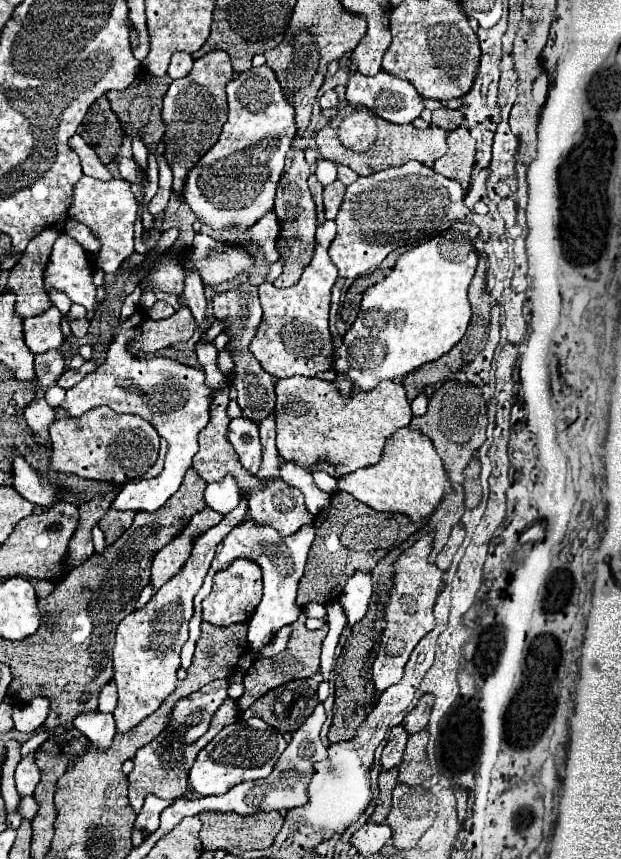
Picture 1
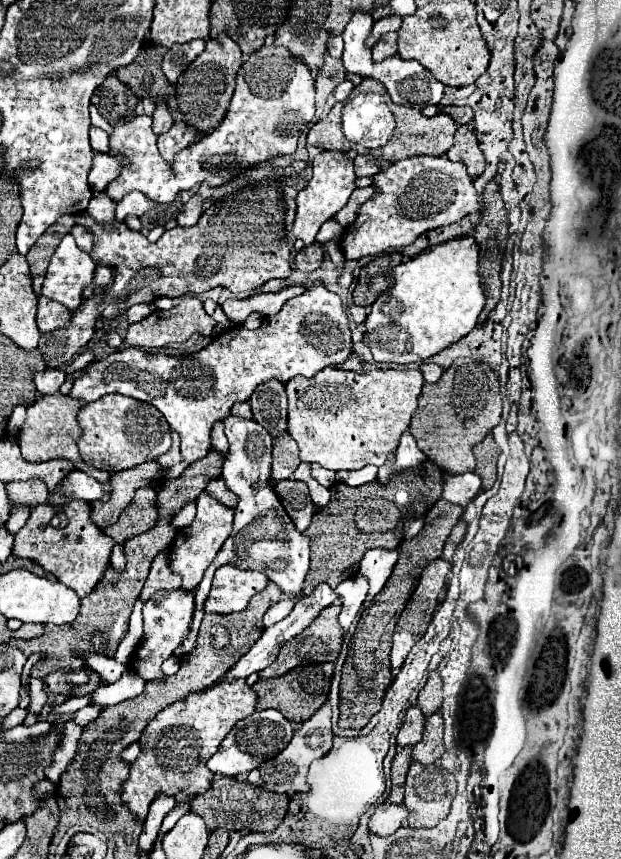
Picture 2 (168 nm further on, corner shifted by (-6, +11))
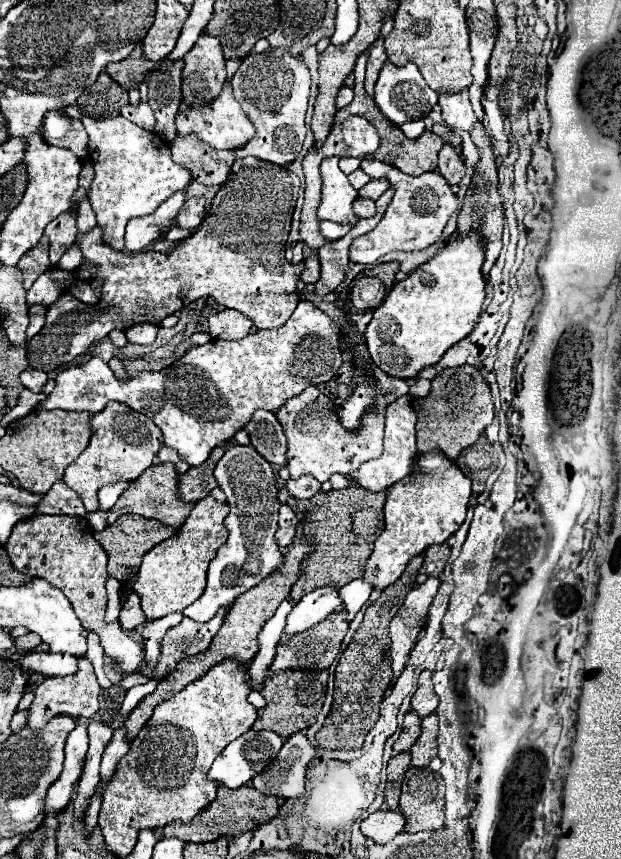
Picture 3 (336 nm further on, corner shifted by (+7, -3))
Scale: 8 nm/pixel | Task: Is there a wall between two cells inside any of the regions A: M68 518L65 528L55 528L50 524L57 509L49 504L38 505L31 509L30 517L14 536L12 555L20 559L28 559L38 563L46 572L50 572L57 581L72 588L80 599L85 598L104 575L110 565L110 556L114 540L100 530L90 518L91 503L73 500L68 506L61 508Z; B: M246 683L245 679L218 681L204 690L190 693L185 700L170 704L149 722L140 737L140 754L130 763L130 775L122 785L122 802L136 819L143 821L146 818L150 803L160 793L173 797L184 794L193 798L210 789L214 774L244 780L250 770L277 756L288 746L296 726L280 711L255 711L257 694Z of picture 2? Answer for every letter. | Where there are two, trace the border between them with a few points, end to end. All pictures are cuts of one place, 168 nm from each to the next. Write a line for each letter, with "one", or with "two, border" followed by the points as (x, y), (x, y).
A: one
B: two, border (254, 711), (242, 717), (229, 730), (205, 762), (213, 774)

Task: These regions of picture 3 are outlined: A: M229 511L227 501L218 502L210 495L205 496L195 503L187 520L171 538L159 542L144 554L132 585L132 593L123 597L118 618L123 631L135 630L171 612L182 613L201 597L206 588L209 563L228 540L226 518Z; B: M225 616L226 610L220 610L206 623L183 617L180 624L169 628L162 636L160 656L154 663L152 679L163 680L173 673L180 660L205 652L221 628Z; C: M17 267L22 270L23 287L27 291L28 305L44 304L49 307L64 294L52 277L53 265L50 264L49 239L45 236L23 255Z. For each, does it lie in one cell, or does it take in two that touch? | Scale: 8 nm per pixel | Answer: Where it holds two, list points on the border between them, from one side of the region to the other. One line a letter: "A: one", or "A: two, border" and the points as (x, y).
A: two, border (132, 593), (139, 600), (140, 608), (147, 621)
B: one
C: two, border (52, 268), (49, 267), (45, 270), (33, 282), (28, 291)

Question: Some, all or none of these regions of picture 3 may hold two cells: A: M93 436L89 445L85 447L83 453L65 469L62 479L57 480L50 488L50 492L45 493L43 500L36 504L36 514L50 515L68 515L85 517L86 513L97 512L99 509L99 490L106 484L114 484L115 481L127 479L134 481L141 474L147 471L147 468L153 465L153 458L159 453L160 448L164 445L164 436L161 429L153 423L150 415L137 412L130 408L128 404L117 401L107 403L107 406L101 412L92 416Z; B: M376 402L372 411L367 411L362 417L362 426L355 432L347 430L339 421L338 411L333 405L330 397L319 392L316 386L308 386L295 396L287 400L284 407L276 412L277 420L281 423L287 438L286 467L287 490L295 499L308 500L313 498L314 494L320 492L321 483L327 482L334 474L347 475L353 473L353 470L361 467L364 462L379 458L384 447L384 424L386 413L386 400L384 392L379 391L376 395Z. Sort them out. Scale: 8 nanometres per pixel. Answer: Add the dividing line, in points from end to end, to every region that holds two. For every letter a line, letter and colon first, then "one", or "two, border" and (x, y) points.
A: two, border (62, 478), (77, 494), (86, 512)
B: two, border (287, 476), (296, 477), (301, 474), (310, 474), (320, 483)

